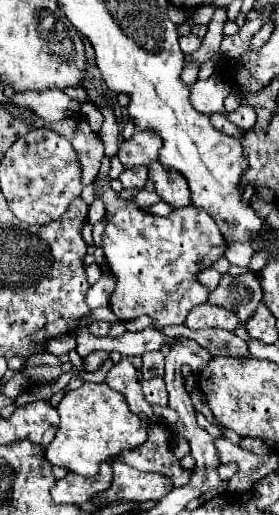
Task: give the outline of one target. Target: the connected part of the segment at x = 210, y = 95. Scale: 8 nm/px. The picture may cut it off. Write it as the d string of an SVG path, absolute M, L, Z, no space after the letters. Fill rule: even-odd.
M214 73L206 81L196 81L190 85L190 103L200 113L226 113L224 99L230 95L230 83L220 75Z

